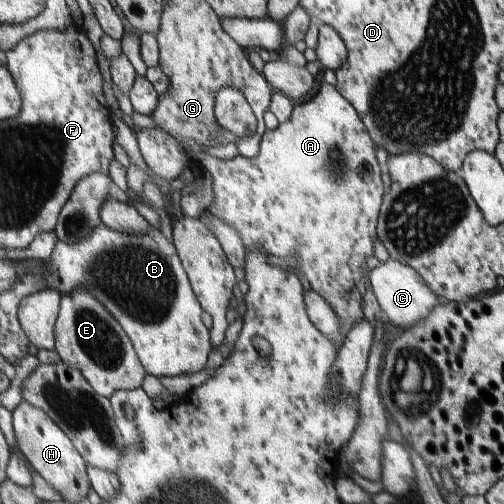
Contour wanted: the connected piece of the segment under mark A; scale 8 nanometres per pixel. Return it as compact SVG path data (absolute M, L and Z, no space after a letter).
M323 81L317 95L295 105L287 122L280 123L276 129L267 129L255 158L240 154L232 159L221 159L203 152L199 154L199 162L214 180L215 200L210 207L211 214L231 224L241 234L246 252L263 248L291 274L307 278L311 289L319 292L335 310L347 338L353 326L366 319L365 309L361 308L367 292L362 265L367 256L374 256L383 195L387 194L376 142L354 104L341 96L334 85Z

